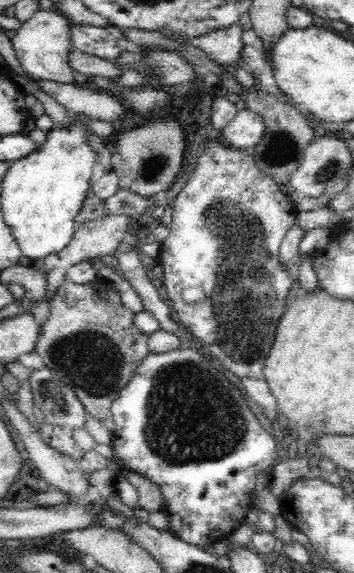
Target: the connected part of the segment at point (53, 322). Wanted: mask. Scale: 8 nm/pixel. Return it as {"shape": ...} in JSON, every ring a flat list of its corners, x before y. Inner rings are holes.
{"shape":[[100,278,86,284,66,280,55,297,48,302,48,309,49,318,42,326,43,332,36,342,35,352,54,375,73,390,88,416,103,422,111,417,110,406,136,375,137,367,150,353,148,335,135,327,135,314,125,308,117,289]]}

